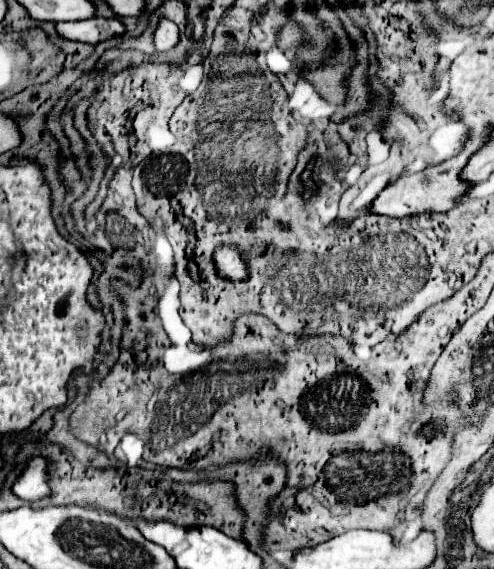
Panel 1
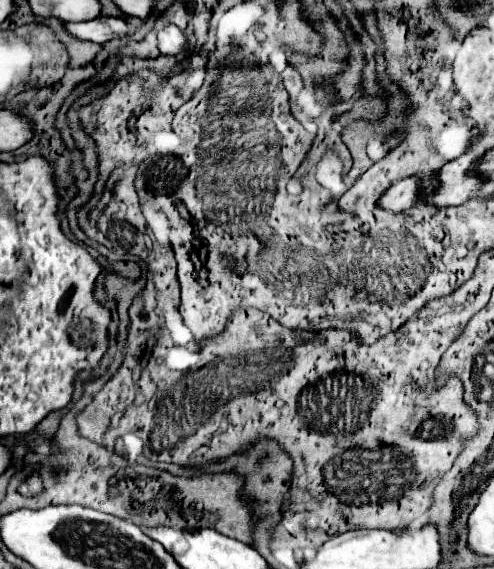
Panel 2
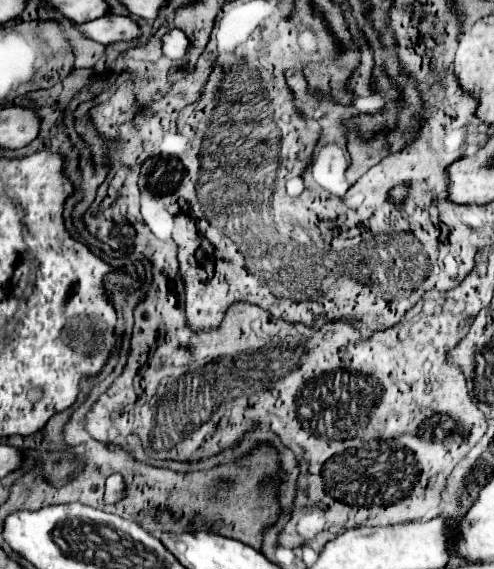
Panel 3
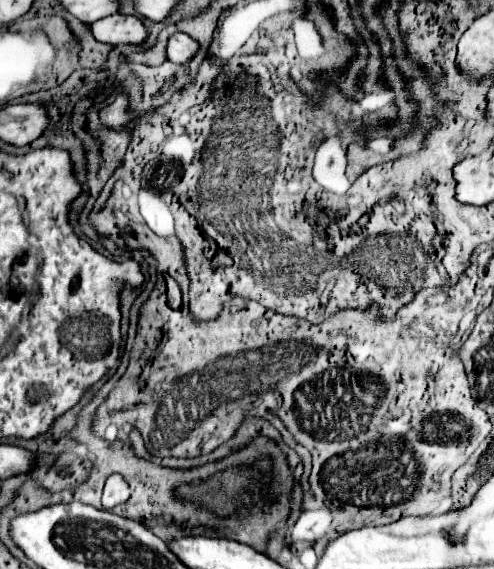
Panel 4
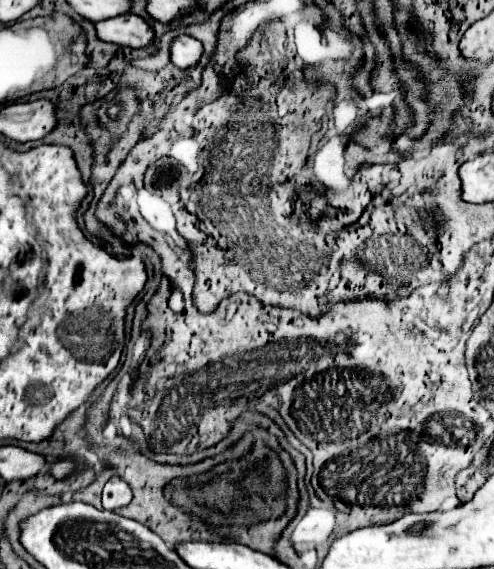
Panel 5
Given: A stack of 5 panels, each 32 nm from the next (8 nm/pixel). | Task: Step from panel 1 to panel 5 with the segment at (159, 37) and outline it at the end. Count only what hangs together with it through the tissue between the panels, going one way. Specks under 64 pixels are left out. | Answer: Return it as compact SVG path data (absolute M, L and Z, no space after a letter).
M180 34L170 44L170 60L180 68L190 68L198 62L202 54L202 44L186 34Z

